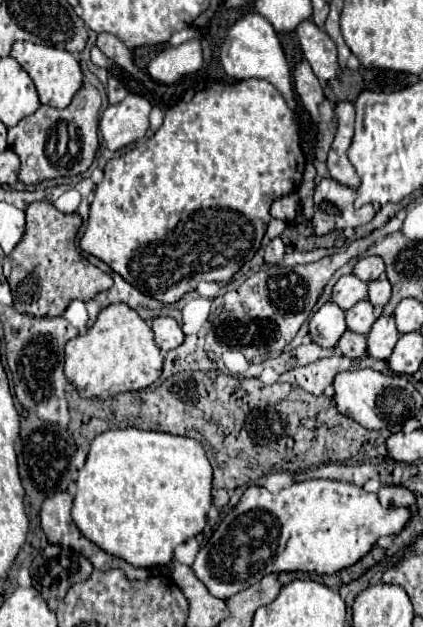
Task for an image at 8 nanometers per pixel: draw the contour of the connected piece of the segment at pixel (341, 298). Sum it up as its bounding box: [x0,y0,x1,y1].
[331,275,367,311]

